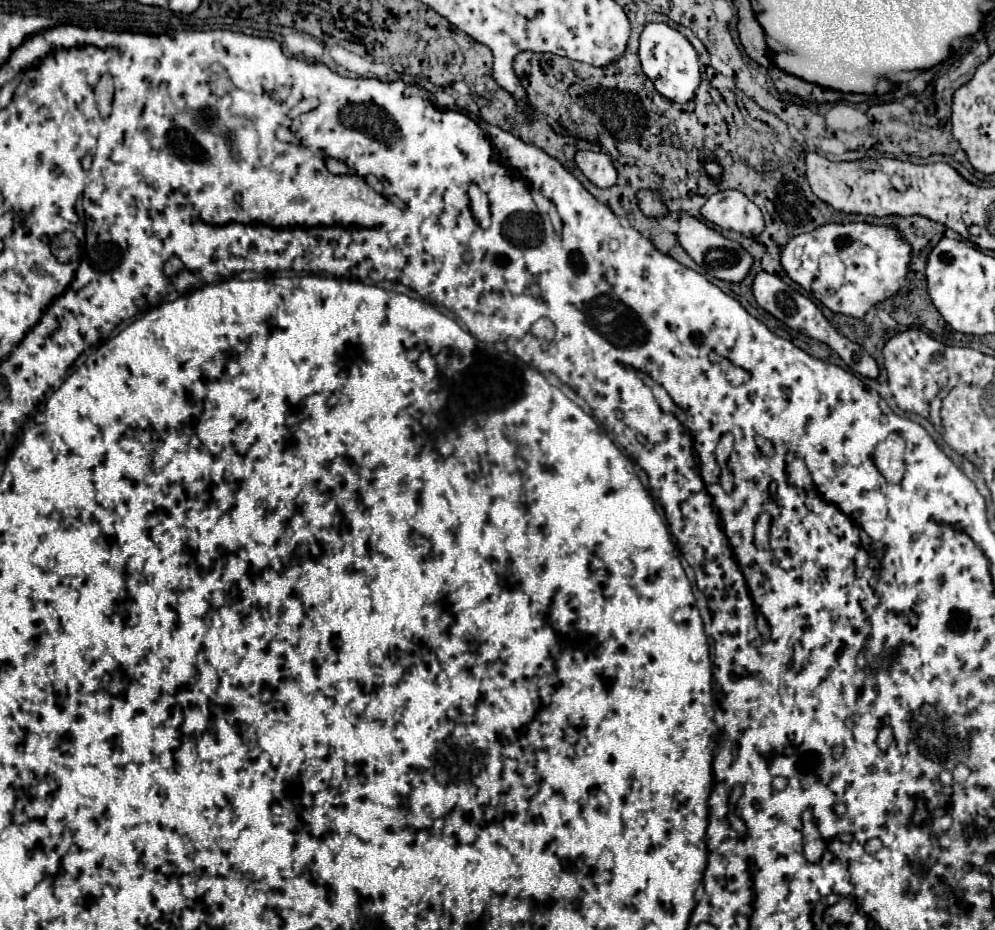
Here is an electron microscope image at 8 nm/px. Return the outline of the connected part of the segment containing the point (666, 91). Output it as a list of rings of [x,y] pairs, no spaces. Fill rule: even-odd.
[[[648,24],[640,36],[640,62],[644,74],[654,82],[656,90],[670,98],[670,66],[676,68],[676,74],[680,68],[698,64],[698,54],[692,48],[692,44],[676,30],[672,30],[668,24]]]

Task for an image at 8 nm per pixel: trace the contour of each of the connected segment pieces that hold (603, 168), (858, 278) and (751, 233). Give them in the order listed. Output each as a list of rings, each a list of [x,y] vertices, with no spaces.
[[[580,150],[574,160],[584,176],[598,188],[612,188],[618,182],[618,170],[606,152]]]
[[[828,222],[812,232],[794,236],[782,250],[782,268],[796,284],[800,284],[810,293],[812,282],[819,275],[819,261],[827,254],[839,256],[846,266],[846,278],[840,290],[830,292],[830,296],[818,294],[818,300],[822,300],[822,304],[828,306],[832,312],[840,312],[854,318],[864,318],[864,314],[872,306],[896,296],[912,264],[912,244],[900,234],[898,226],[868,222]]]
[[[720,190],[702,206],[702,214],[712,224],[734,230],[744,238],[756,238],[764,232],[762,210],[740,190]]]

